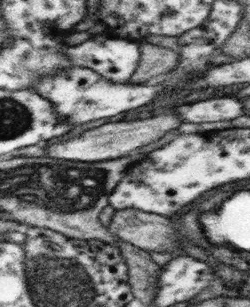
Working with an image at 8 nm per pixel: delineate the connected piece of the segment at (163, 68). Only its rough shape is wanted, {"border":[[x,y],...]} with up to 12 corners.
{"border":[[141,44],[141,63],[128,83],[148,83],[178,65],[178,52]]}

